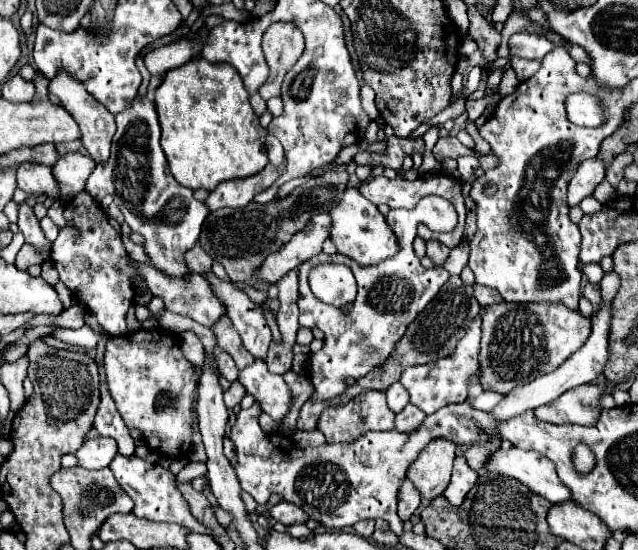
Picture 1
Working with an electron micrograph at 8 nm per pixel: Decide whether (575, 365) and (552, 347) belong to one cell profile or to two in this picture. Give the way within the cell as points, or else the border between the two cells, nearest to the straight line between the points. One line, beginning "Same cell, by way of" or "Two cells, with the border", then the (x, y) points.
Two cells, with the border (503, 395), (511, 392), (520, 384), (531, 382), (535, 377), (553, 372), (570, 356), (573, 356), (574, 352), (577, 352), (590, 337), (591, 318)

